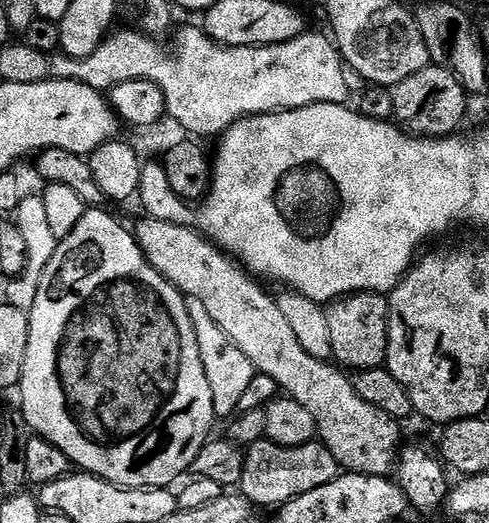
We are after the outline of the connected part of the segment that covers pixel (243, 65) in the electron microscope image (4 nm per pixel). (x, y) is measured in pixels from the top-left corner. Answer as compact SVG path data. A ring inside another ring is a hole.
M195 25L174 32L175 55L170 55L159 44L162 42L158 38L148 37L143 33L134 35L131 31L118 31L108 35L92 55L74 64L74 78L104 93L110 92L117 83L134 79L144 79L157 85L161 93L165 93L167 115L175 118L187 130L184 132L191 137L222 136L223 132L228 131L238 119L247 119L250 115L274 115L276 111L292 111L318 103L348 102L348 72L345 70L338 47L326 34L323 36L304 33L293 41L268 47L221 47L212 41L203 31L202 26Z

